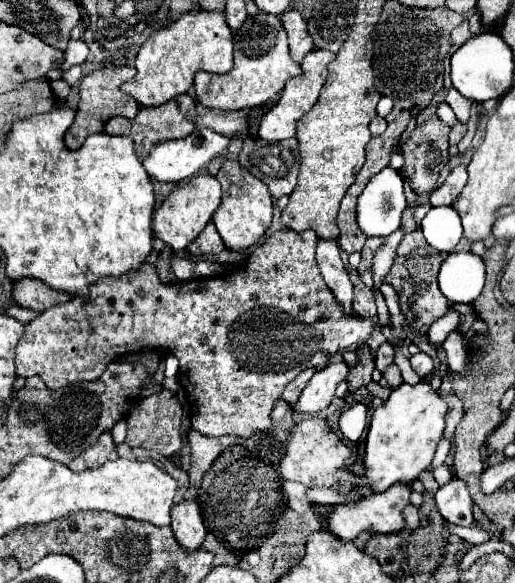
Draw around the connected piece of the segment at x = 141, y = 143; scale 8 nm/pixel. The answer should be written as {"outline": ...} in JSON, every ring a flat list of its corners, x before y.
{"outline":[[189,93,179,95,163,105,157,107,141,107,135,119,125,119,125,117,113,117,105,123,105,133,109,135,125,135,131,137,135,143,135,153,137,157,143,157,149,153,151,145,157,141,165,141,165,139,181,139,187,137,189,133,195,131,195,123,191,121,191,113,195,113,195,97,191,97]]}

